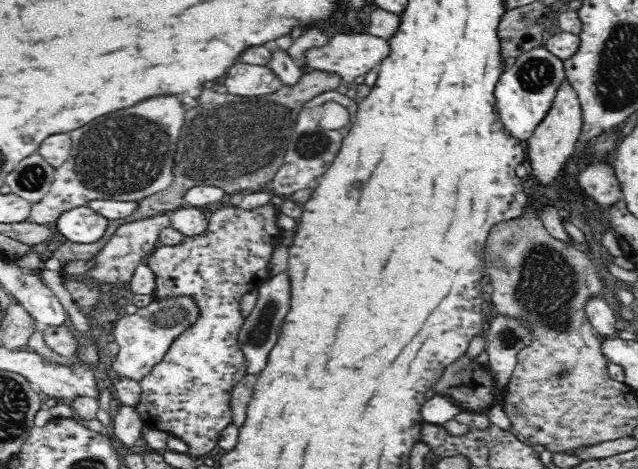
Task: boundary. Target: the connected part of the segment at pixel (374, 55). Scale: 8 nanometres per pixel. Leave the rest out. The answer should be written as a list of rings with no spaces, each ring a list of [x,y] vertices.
[[[351,32],[350,34],[335,34],[332,38],[329,38],[329,41],[322,46],[322,48],[312,48],[306,52],[306,65],[312,70],[326,71],[327,73],[336,73],[338,76],[342,77],[344,84],[348,86],[354,86],[353,80],[357,76],[365,75],[369,70],[378,68],[380,62],[390,54],[390,45],[385,38],[380,38],[374,36],[373,34],[366,32]]]

